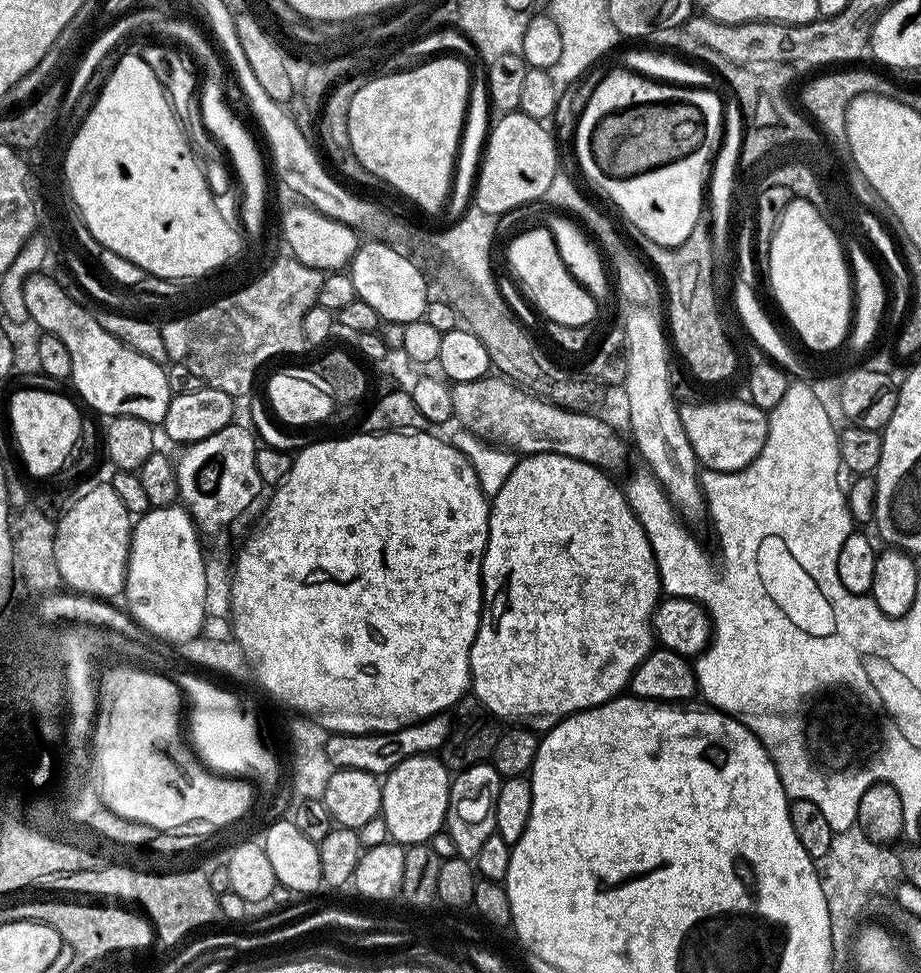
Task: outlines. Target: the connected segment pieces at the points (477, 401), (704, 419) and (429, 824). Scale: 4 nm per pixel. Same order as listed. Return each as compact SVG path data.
M485 378L482 380L475 380L474 382L462 382L461 384L452 384L451 391L453 396L453 417L458 421L461 420L463 427L467 431L475 432L477 436L491 442L496 446L503 446L513 453L516 454L531 454L533 452L553 452L554 454L566 454L570 458L578 458L582 462L587 464L592 464L595 468L602 468L605 472L612 474L615 473L615 468L620 468L628 460L628 450L624 446L624 440L603 420L602 417L598 416L599 414L593 414L589 412L572 412L570 409L560 408L556 404L552 404L548 398L541 398L539 395L535 395L529 391L525 391L521 387L517 387L515 384L509 382L504 378Z
M747 399L681 404L678 410L686 436L705 471L740 472L756 460L765 445L769 432L767 411Z
M429 754L426 756L415 756L406 758L395 770L383 777L382 783L382 806L380 815L384 817L386 826L390 830L392 840L395 843L405 846L414 844L427 844L431 841L434 833L441 831L445 827L448 815L448 785L450 783L450 773L444 761L439 755Z

